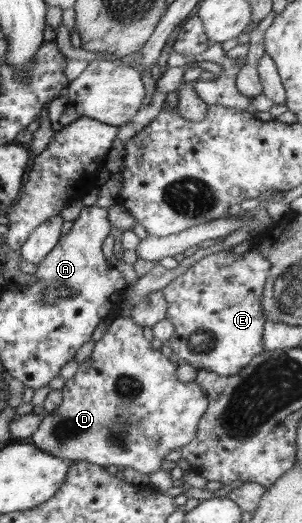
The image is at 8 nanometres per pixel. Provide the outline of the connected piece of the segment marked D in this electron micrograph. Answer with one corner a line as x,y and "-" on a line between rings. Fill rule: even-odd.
125,313
124,316
120,315
115,317
103,337
94,345
89,359
79,364
78,370
69,380
68,386
61,389
61,405
53,411
47,411
37,431
34,431
33,435
30,435
31,443
35,444
35,447
43,449
43,452
50,452
51,456
57,456
65,461
83,461
97,466
107,467
114,465
118,466
119,469
124,468
127,471
138,471
140,474
147,476
153,472
160,471
161,465
163,465
164,462
163,458
169,452
179,450
181,447
186,447
195,439
198,430
198,421
207,411
209,403
206,392
201,389
201,386
197,382
190,381
183,383
183,381
177,379
177,373
175,373
175,371
177,371
177,361
173,363
169,357
165,357
165,355
161,353
161,349
157,351
157,349
151,347
151,343
149,343
149,341
145,339
145,335
143,335
142,325
133,321
133,318
128,313

